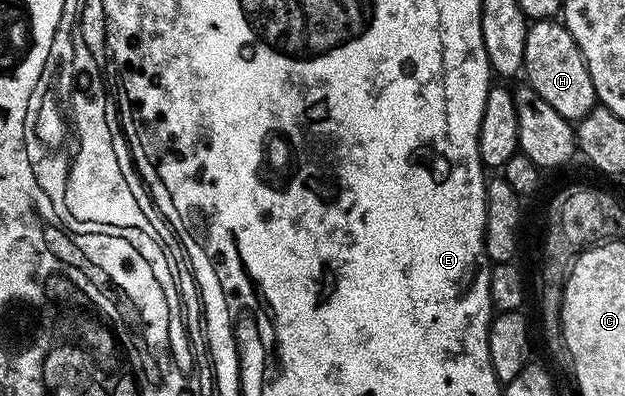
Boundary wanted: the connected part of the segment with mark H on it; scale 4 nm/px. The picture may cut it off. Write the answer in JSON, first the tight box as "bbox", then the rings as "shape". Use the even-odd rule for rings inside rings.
{"bbox":[523,19,598,122],"shape":[[[560,19],[534,20],[530,23],[527,30],[527,46],[523,49],[523,62],[525,63],[523,76],[529,79],[526,80],[528,87],[533,88],[535,94],[539,94],[539,98],[543,98],[543,102],[547,102],[555,110],[559,110],[559,114],[564,120],[580,122],[591,109],[598,107],[597,91],[591,82],[587,62],[575,42],[575,38],[571,38],[571,34],[565,29],[565,25]]]}

